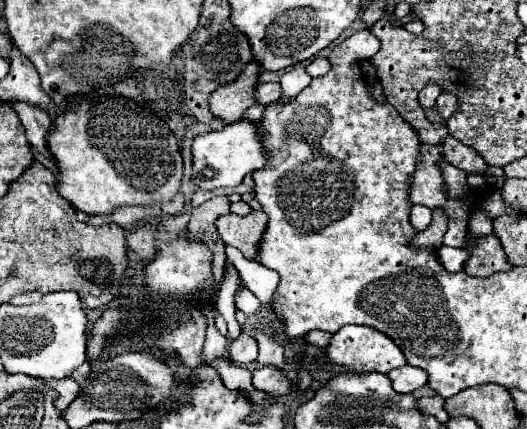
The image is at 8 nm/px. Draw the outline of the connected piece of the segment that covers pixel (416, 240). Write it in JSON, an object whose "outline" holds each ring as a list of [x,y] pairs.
{"outline":[[[435,211],[431,225],[425,231],[417,233],[417,237],[413,237],[411,245],[413,247],[423,247],[423,249],[425,247],[441,247],[445,231],[447,231],[447,217],[445,217],[443,211]]]}

